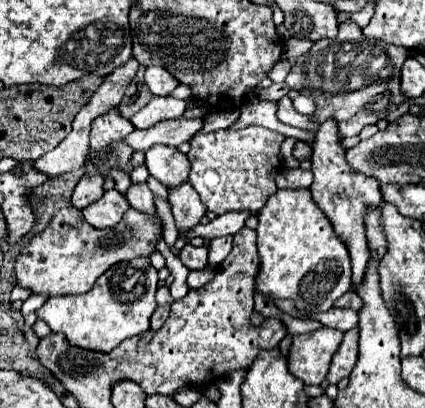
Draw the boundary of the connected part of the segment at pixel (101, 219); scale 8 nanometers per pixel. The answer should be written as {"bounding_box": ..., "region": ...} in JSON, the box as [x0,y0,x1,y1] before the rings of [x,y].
{"bounding_box":[83,189,131,229],"region":[[[111,189],[97,203],[85,207],[83,217],[93,227],[107,229],[107,227],[115,227],[123,219],[123,215],[127,213],[129,207],[131,205],[129,205],[125,193],[119,193],[117,189]]]}

